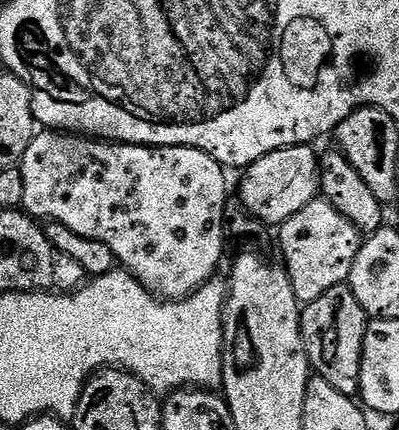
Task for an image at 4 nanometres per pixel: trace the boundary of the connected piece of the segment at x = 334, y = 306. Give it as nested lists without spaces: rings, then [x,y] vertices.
[[[348,284],[329,287],[321,299],[306,302],[301,309],[301,331],[307,359],[312,370],[324,377],[341,395],[359,397],[361,387],[361,355],[365,347],[365,331],[369,320]]]

